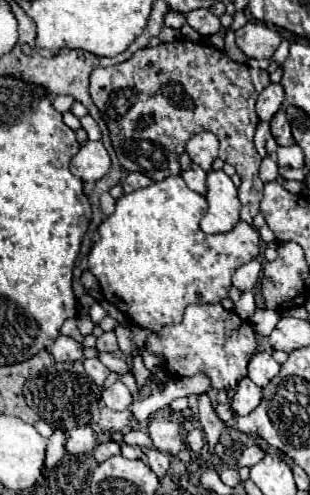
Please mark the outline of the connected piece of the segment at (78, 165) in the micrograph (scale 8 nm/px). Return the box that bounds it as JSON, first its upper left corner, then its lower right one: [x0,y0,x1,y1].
[70,141,110,181]

